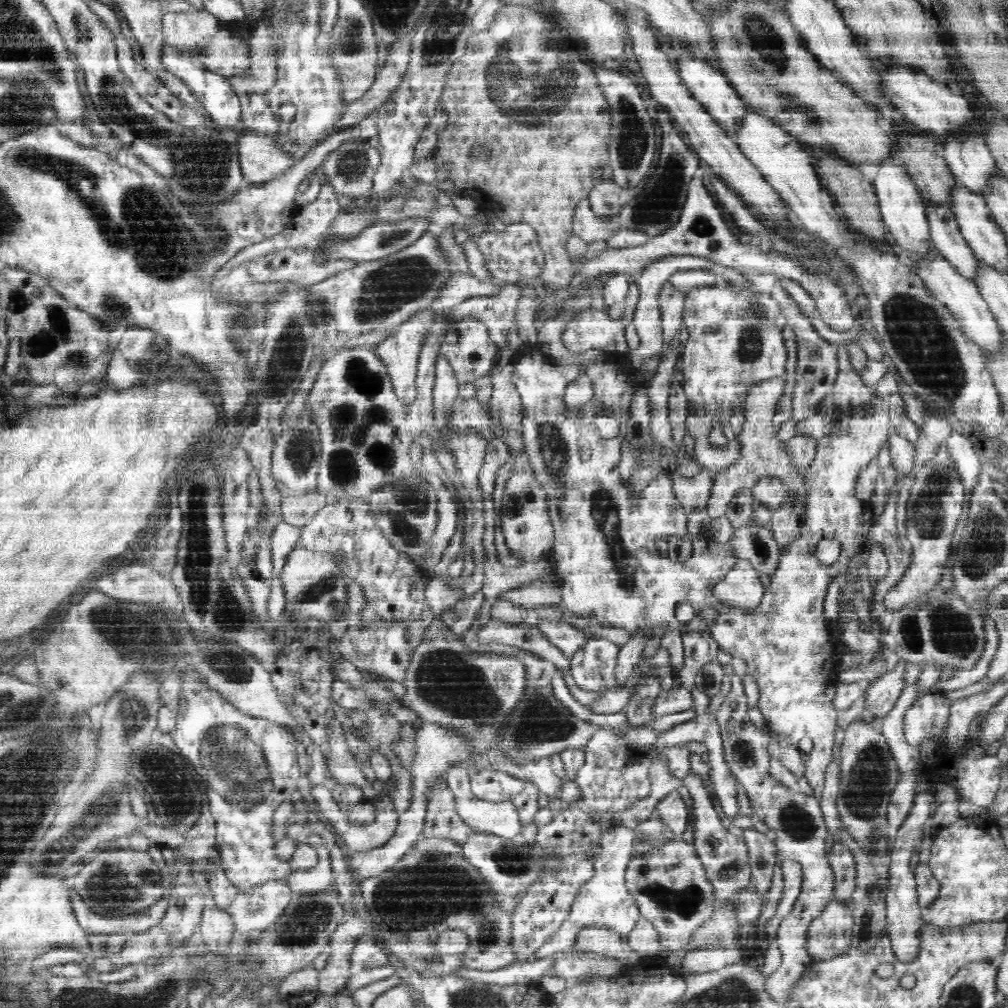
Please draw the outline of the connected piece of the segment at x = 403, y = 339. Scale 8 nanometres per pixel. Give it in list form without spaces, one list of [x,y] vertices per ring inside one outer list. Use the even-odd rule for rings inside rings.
[[[432,308],[420,311],[408,322],[398,327],[392,335],[382,341],[380,346],[374,348],[380,354],[379,357],[387,364],[395,393],[405,405],[410,406],[416,398],[415,380],[417,379],[420,350],[424,348],[424,342],[426,342],[428,334],[432,334],[439,318],[441,317]]]

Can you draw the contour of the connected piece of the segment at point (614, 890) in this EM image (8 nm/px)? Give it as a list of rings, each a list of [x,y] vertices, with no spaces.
[[[618,824],[606,825],[598,830],[598,836],[594,836],[588,846],[588,848],[594,846],[590,850],[592,852],[592,856],[590,856],[593,868],[592,876],[578,886],[580,890],[572,898],[566,918],[562,920],[562,924],[556,928],[556,932],[552,934],[551,938],[540,948],[538,958],[566,952],[576,943],[578,933],[587,926],[606,928],[606,930],[620,935],[623,940],[628,940],[628,935],[635,927],[636,920],[641,916],[638,905],[624,884],[624,870],[630,862],[636,836],[634,829],[618,826]]]

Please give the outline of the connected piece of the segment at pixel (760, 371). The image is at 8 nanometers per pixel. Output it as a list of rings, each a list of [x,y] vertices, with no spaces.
[[[735,284],[734,288],[718,288],[717,286],[704,287],[700,290],[691,290],[685,298],[683,322],[688,328],[689,339],[685,342],[682,358],[683,387],[687,398],[687,408],[692,414],[711,415],[711,418],[730,421],[732,417],[745,414],[745,402],[751,388],[756,388],[761,382],[782,378],[786,372],[786,347],[784,338],[776,326],[768,322],[757,320],[754,315],[746,313],[744,306],[752,292],[761,292],[760,288],[746,288],[750,284]]]

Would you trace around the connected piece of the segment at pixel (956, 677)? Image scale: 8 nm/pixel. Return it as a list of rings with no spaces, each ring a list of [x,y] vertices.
[[[986,617],[985,629],[987,632],[987,645],[984,654],[982,654],[982,658],[978,660],[978,664],[967,671],[954,671],[942,668],[944,672],[942,673],[940,680],[938,680],[934,686],[930,686],[930,691],[924,693],[925,696],[950,694],[952,691],[963,689],[980,682],[987,676],[990,664],[992,664],[992,659],[997,653],[996,650],[998,650],[1000,638],[998,638],[996,625],[992,620],[988,622],[988,617]]]

